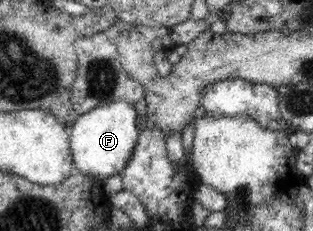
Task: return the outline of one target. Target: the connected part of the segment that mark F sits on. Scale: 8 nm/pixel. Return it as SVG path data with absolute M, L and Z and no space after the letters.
M115 100L77 116L69 129L69 146L73 156L74 173L95 176L95 179L99 181L119 174L121 169L129 163L129 157L133 155L133 149L137 145L141 130L137 127L139 113L141 113L141 105L131 104L125 100Z

